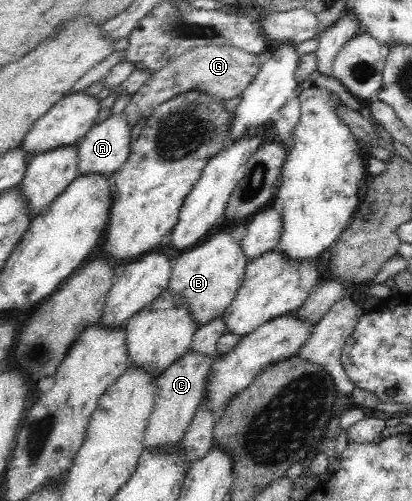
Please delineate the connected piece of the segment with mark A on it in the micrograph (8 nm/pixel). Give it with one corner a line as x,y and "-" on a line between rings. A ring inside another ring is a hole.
112,113
82,138
78,147
79,174
115,175
130,154
131,129
127,116

